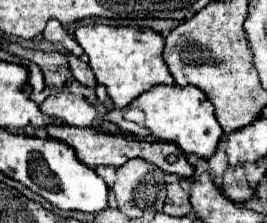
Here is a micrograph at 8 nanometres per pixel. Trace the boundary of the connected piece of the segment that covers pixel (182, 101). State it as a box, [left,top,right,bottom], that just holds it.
[106,84,222,158]

